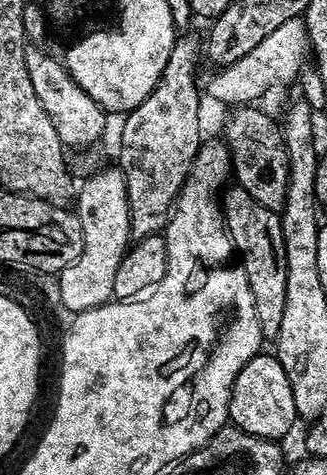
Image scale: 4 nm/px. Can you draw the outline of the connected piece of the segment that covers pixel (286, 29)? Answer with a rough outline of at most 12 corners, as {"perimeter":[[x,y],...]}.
{"perimeter":[[301,18],[279,24],[209,78],[217,102],[256,103],[296,83],[309,37]]}

